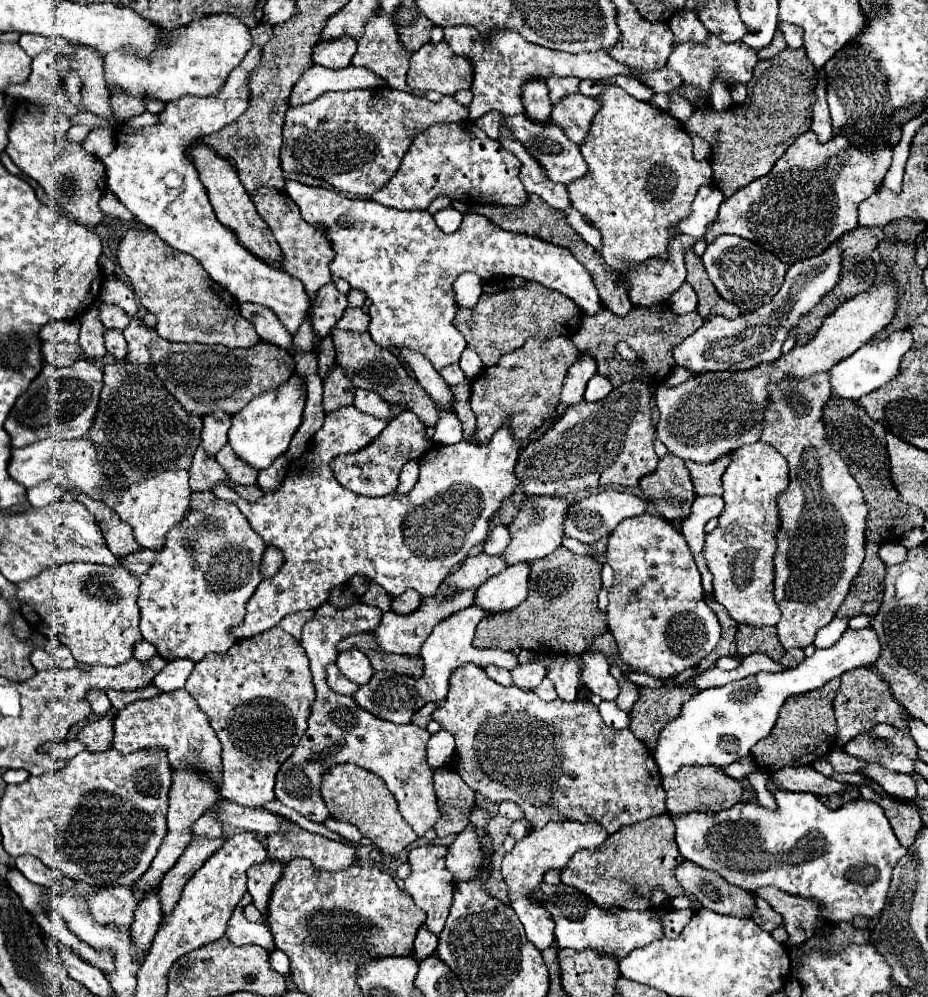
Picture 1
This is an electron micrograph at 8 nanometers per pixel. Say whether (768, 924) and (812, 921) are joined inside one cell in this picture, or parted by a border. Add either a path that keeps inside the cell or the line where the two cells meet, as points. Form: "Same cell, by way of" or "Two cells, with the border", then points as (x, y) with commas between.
Two cells, with the border (755, 897), (765, 900), (775, 912), (782, 915), (784, 926)

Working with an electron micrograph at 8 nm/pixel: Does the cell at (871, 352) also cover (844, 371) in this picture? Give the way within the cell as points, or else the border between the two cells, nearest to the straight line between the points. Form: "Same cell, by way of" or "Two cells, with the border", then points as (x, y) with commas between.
Same cell, by way of (856, 359)

